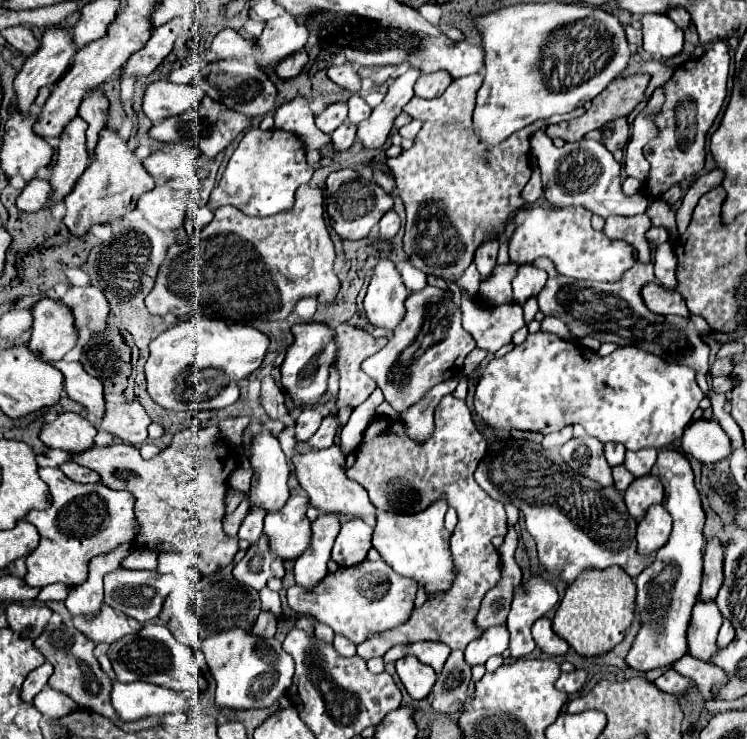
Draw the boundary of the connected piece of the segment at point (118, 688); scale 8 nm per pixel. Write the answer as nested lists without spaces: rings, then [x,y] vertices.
[[[114,682],[110,700],[122,722],[136,722],[150,716],[164,716],[184,708],[184,702],[180,700],[178,692],[146,682],[132,682],[132,684]]]

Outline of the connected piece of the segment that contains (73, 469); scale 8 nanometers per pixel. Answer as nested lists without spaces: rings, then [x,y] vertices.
[[[66,462],[66,464],[62,464],[60,466],[60,470],[70,478],[70,480],[74,480],[74,482],[82,482],[82,484],[86,484],[86,482],[100,482],[100,476],[94,472],[94,470],[88,470],[86,466],[80,466],[80,464],[76,464],[76,462]]]

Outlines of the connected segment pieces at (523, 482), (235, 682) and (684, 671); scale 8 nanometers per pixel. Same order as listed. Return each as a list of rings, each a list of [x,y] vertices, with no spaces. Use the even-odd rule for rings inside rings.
[[[496,440],[488,446],[486,456],[476,468],[476,482],[494,498],[512,502],[524,512],[526,528],[538,544],[538,560],[544,574],[560,578],[562,582],[574,582],[576,576],[586,568],[608,568],[622,566],[628,576],[636,578],[648,568],[648,556],[636,550],[636,518],[632,518],[624,506],[624,500],[616,488],[600,488],[596,482],[572,472],[558,450],[544,450],[540,444],[522,440]]]
[[[232,628],[220,634],[214,634],[204,640],[202,648],[208,668],[216,680],[216,706],[220,708],[234,708],[234,710],[254,710],[254,708],[270,708],[278,702],[280,696],[286,694],[288,686],[292,684],[294,676],[294,660],[288,652],[282,650],[282,644],[276,638],[258,638],[252,636],[248,630]]]
[[[690,654],[682,656],[682,658],[674,664],[674,670],[680,672],[682,676],[690,678],[690,680],[696,684],[696,688],[698,688],[698,692],[702,694],[704,700],[716,698],[716,696],[712,694],[712,688],[714,688],[716,684],[722,686],[724,682],[728,682],[728,676],[724,674],[724,670],[720,670],[720,668],[714,666],[714,664],[700,662],[700,660],[692,658]]]

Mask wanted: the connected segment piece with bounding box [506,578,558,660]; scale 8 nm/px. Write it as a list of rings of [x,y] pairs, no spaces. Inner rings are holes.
[[[532,578],[526,584],[518,586],[506,624],[510,632],[508,650],[512,660],[520,660],[536,648],[530,628],[538,618],[552,610],[556,602],[558,602],[556,588],[542,578]]]

